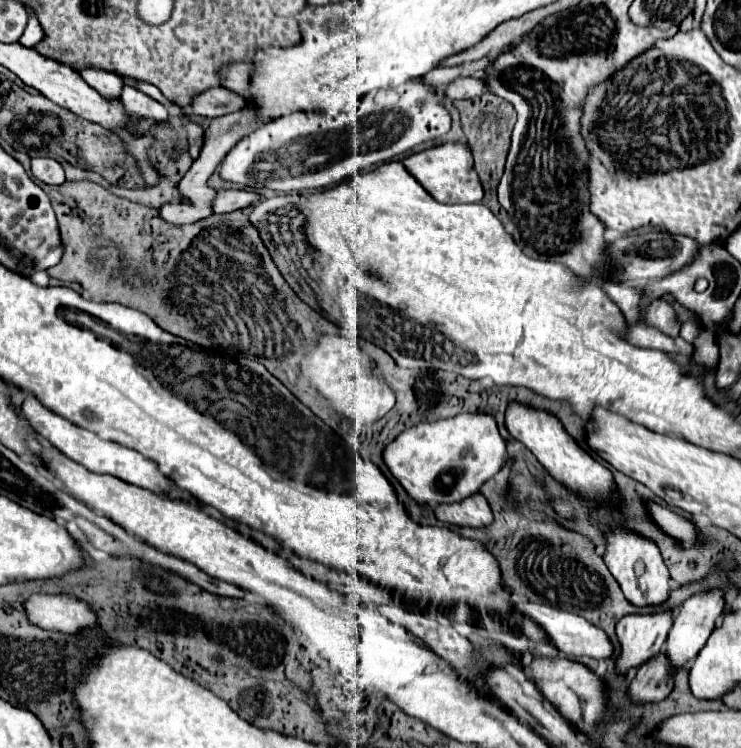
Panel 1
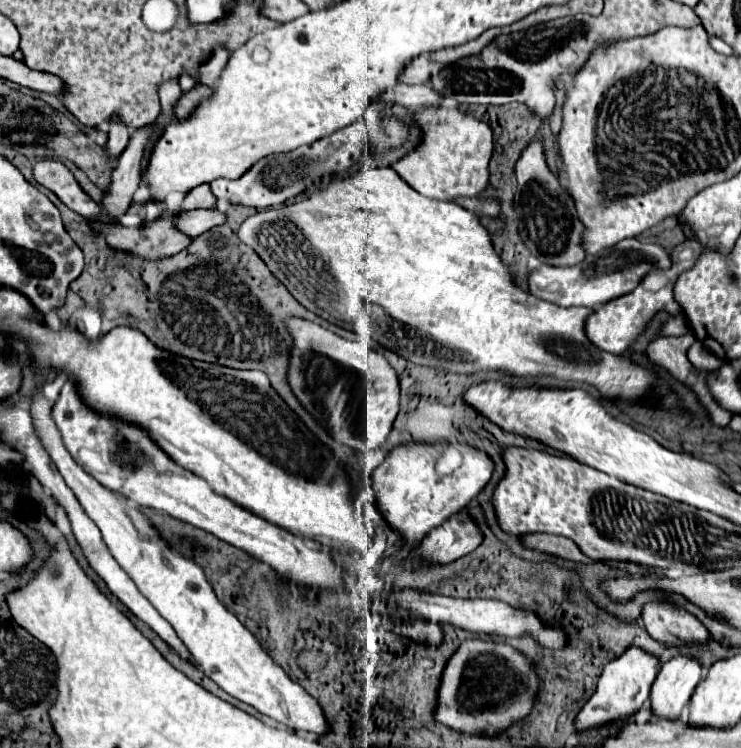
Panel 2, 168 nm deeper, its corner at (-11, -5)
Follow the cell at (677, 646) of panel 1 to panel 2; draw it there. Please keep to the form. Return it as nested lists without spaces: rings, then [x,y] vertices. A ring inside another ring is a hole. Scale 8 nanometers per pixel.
[[[679,653],[679,657],[663,663],[649,697],[655,717],[679,719],[683,705],[691,699],[699,679],[701,663],[687,653]]]

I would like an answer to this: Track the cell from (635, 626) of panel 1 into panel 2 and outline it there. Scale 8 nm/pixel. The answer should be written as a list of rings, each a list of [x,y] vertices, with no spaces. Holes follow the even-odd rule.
[[[627,647],[619,655],[619,659],[609,661],[599,677],[597,691],[591,695],[591,699],[583,705],[583,709],[577,715],[577,721],[575,721],[577,731],[583,731],[587,727],[599,727],[613,719],[635,715],[651,695],[651,683],[655,681],[655,675],[659,673],[659,665],[661,665],[659,659],[643,651],[641,647]]]

